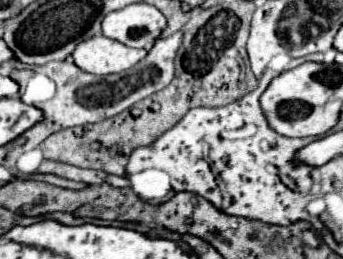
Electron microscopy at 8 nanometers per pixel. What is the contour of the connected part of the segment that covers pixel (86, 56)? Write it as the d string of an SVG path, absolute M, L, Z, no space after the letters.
M93 36L75 48L73 60L81 70L89 74L115 74L129 70L145 54L147 54L145 50L127 48L117 40Z

